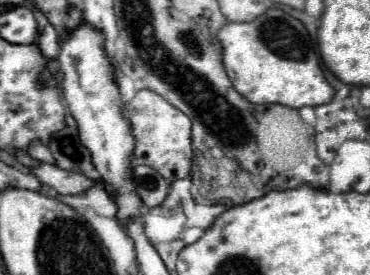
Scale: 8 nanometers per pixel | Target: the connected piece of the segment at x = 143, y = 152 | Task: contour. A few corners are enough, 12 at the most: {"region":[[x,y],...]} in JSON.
{"region":[[151,90],[125,104],[135,164],[191,170],[191,120]]}

